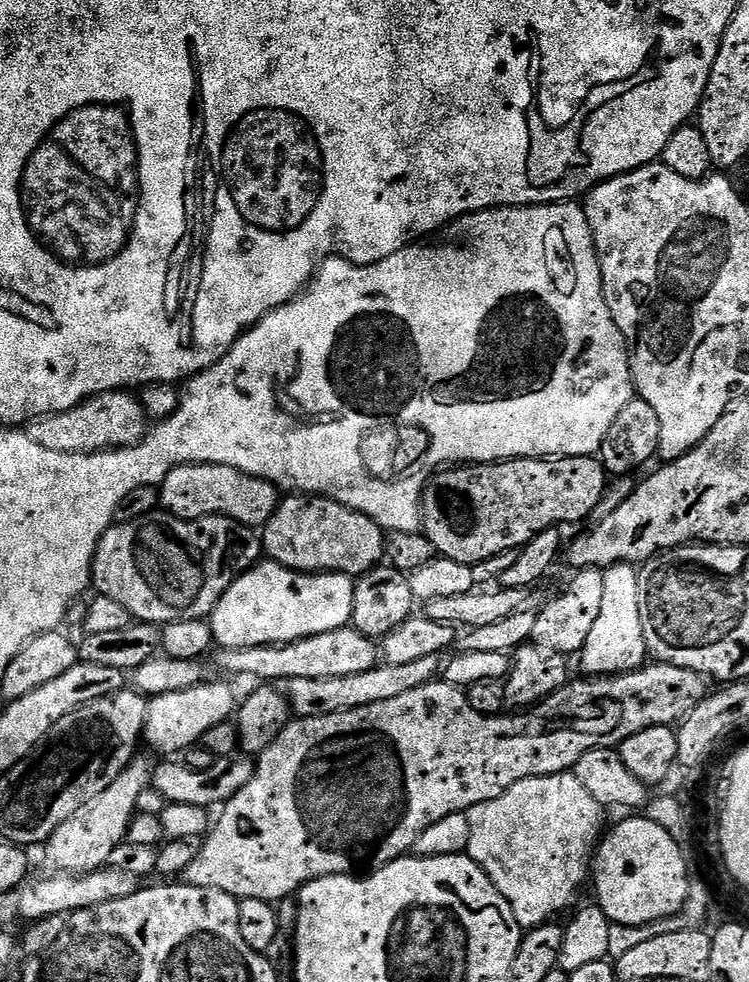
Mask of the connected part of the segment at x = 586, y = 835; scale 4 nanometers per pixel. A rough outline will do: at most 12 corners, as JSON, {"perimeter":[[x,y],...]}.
{"perimeter":[[575,771],[469,808],[467,855],[524,930],[589,879],[606,809]]}

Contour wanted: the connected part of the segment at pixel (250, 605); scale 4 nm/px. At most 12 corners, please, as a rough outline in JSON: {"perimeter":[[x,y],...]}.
{"perimeter":[[261,562],[210,613],[220,648],[349,627],[353,577]]}

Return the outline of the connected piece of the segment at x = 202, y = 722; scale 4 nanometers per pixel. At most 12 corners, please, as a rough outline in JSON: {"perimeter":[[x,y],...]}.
{"perimeter":[[205,682],[148,701],[143,739],[183,754],[232,720],[238,696]]}

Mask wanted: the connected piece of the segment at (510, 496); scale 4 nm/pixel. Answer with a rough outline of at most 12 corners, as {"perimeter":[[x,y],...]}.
{"perimeter":[[596,456],[452,466],[422,531],[474,565],[591,517]]}

